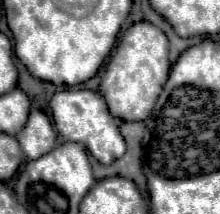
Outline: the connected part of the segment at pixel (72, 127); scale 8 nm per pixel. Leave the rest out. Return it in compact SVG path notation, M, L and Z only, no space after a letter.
M64 90L56 92L50 100L50 110L54 118L56 130L64 136L64 140L80 142L88 148L88 152L100 162L100 164L110 164L116 158L120 158L126 150L124 138L120 136L120 120L116 120L110 112L108 106L104 104L104 98L94 92L94 90Z

